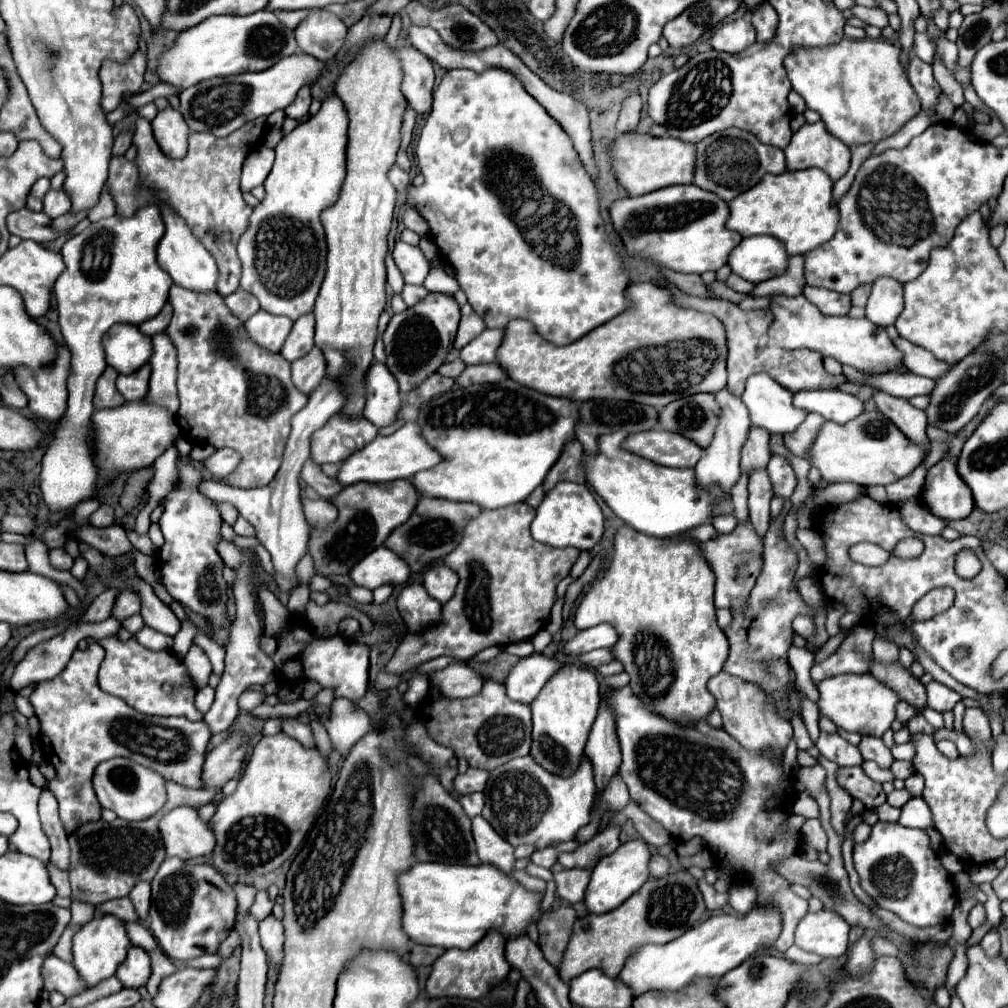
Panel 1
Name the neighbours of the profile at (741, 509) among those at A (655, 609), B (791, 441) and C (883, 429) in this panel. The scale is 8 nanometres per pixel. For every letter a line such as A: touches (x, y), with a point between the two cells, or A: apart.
A: apart
B: apart
C: apart

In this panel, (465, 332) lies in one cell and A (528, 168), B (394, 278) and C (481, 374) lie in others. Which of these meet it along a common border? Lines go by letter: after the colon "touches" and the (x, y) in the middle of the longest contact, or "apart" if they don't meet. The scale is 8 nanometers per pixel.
A: touches (478, 314)
B: apart
C: apart

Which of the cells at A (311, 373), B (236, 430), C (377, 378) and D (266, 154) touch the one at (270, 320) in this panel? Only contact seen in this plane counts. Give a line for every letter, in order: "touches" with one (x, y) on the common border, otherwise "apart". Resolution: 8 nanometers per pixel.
A: apart
B: touches (256, 343)
C: apart
D: apart

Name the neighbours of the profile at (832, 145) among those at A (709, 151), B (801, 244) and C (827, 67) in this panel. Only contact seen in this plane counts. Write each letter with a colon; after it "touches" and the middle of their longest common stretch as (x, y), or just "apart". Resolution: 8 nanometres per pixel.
A: touches (785, 160)
B: touches (814, 167)
C: touches (835, 137)

